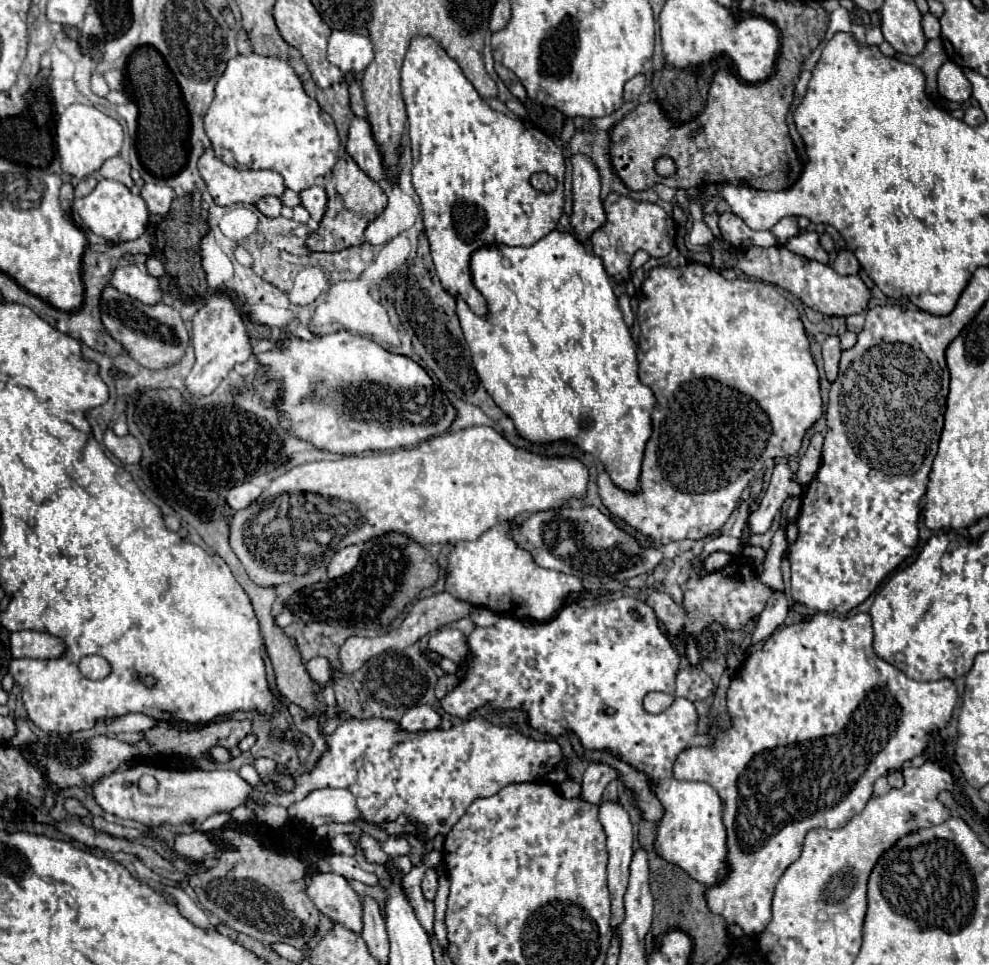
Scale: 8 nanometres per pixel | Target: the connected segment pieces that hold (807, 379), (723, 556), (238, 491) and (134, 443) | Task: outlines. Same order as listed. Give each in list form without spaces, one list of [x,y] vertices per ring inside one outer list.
[[[687,263],[681,267],[655,267],[649,271],[647,279],[643,281],[643,297],[639,303],[637,319],[641,325],[641,337],[639,337],[639,379],[649,385],[657,397],[657,405],[653,411],[653,435],[645,449],[643,459],[643,471],[641,471],[641,491],[639,493],[625,493],[617,489],[609,475],[605,471],[599,473],[597,485],[599,485],[599,497],[603,505],[611,511],[611,515],[619,517],[623,523],[631,525],[639,533],[643,533],[649,541],[667,545],[671,541],[679,539],[705,539],[711,533],[719,531],[733,509],[737,507],[737,501],[743,493],[743,489],[753,481],[757,471],[763,467],[763,463],[769,457],[791,457],[799,451],[803,443],[803,435],[807,429],[815,425],[817,419],[823,415],[823,401],[821,401],[821,387],[819,387],[819,371],[815,367],[813,355],[811,355],[811,343],[807,339],[805,327],[801,323],[799,311],[793,307],[791,301],[787,301],[775,285],[763,283],[763,281],[745,281],[735,279],[727,281],[719,271],[699,265],[699,263]]]
[[[715,551],[715,553],[709,553],[705,559],[703,559],[703,565],[707,571],[719,571],[723,569],[727,563],[729,563],[731,555],[729,553],[723,553],[723,551]]]
[[[253,483],[237,485],[237,487],[229,489],[229,493],[227,493],[227,505],[233,511],[239,511],[243,507],[249,507],[261,493],[263,493],[263,489],[257,487],[257,485],[253,485]]]
[[[113,429],[105,431],[103,439],[105,447],[121,461],[121,463],[139,463],[141,461],[141,445],[133,435],[127,437],[117,437]]]

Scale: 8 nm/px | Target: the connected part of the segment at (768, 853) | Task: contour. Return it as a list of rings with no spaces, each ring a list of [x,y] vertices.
[[[817,613],[809,621],[805,619],[805,621],[799,621],[795,625],[789,625],[789,627],[773,633],[763,643],[761,649],[757,649],[755,653],[751,653],[747,657],[747,661],[743,663],[743,667],[739,669],[739,673],[735,675],[735,679],[729,685],[727,709],[729,709],[729,717],[731,717],[731,729],[729,731],[717,731],[717,729],[709,731],[709,735],[715,739],[715,743],[711,747],[687,749],[675,761],[677,779],[709,783],[723,801],[723,821],[727,827],[727,849],[729,849],[727,859],[731,865],[731,875],[723,883],[709,887],[707,903],[709,903],[711,911],[725,917],[727,923],[737,923],[749,937],[757,937],[771,921],[771,899],[773,899],[775,885],[777,885],[779,877],[783,875],[783,871],[793,861],[799,859],[805,835],[815,827],[827,827],[827,829],[843,827],[843,823],[847,823],[847,819],[851,819],[851,815],[857,815],[859,811],[863,811],[865,803],[873,795],[875,779],[879,779],[881,775],[887,775],[889,769],[899,769],[905,761],[911,761],[915,755],[921,755],[925,751],[925,747],[929,745],[931,733],[947,727],[947,723],[951,721],[953,707],[957,703],[957,689],[951,679],[939,679],[939,681],[927,681],[927,683],[913,681],[903,671],[893,667],[891,663],[873,655],[871,643],[873,643],[873,627],[871,627],[871,617],[867,613],[857,613],[853,617],[849,617],[849,615],[835,617],[831,613]]]

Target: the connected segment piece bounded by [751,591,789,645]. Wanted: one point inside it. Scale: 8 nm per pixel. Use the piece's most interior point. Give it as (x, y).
(774, 614)

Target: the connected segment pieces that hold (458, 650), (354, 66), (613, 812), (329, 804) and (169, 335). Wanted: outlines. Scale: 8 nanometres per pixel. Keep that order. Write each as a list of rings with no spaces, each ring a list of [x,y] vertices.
[[[439,629],[429,639],[429,649],[441,657],[455,661],[457,665],[465,663],[469,655],[467,637],[457,629]]]
[[[333,31],[329,39],[327,59],[343,73],[359,75],[373,61],[373,45],[363,35],[349,31]]]
[[[603,801],[599,805],[599,821],[605,829],[607,851],[609,851],[609,891],[611,891],[611,913],[613,929],[623,921],[623,895],[629,881],[629,863],[633,855],[633,831],[629,823],[629,813],[613,801]]]
[[[317,789],[301,803],[289,807],[289,817],[305,827],[319,827],[325,823],[353,823],[359,819],[355,795],[347,789]]]
[[[111,285],[103,289],[99,307],[101,307],[101,321],[107,333],[117,343],[121,343],[123,351],[131,355],[135,361],[139,361],[143,367],[163,369],[177,363],[183,357],[185,347],[189,345],[189,335],[181,315],[173,307],[165,303],[145,305],[137,299],[131,299],[129,295],[115,291]]]

